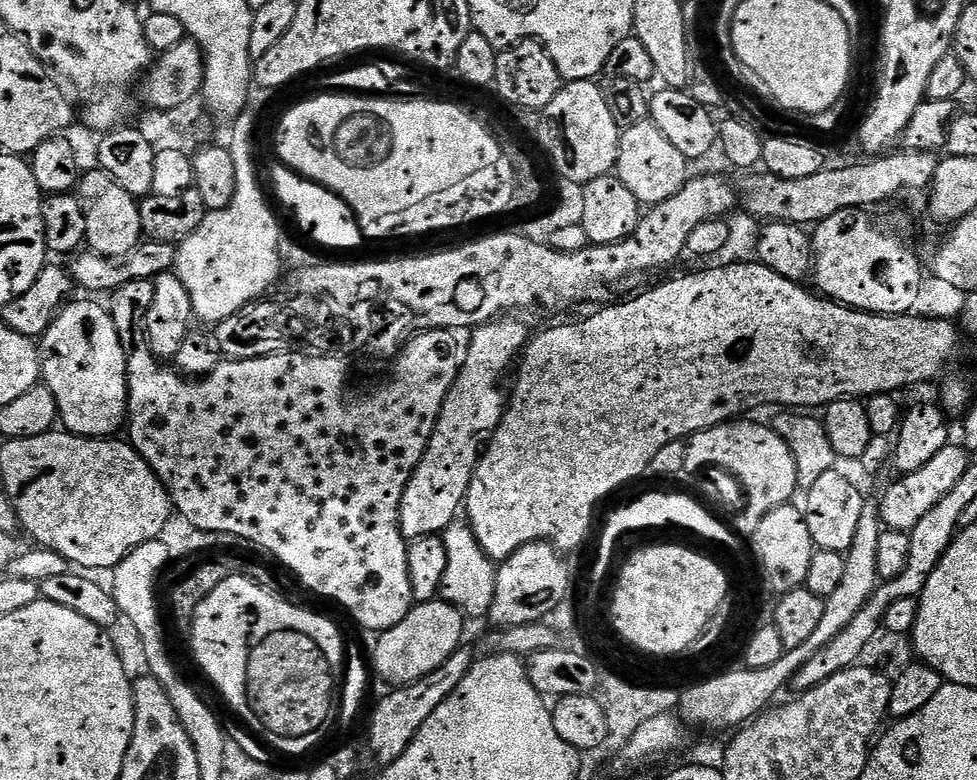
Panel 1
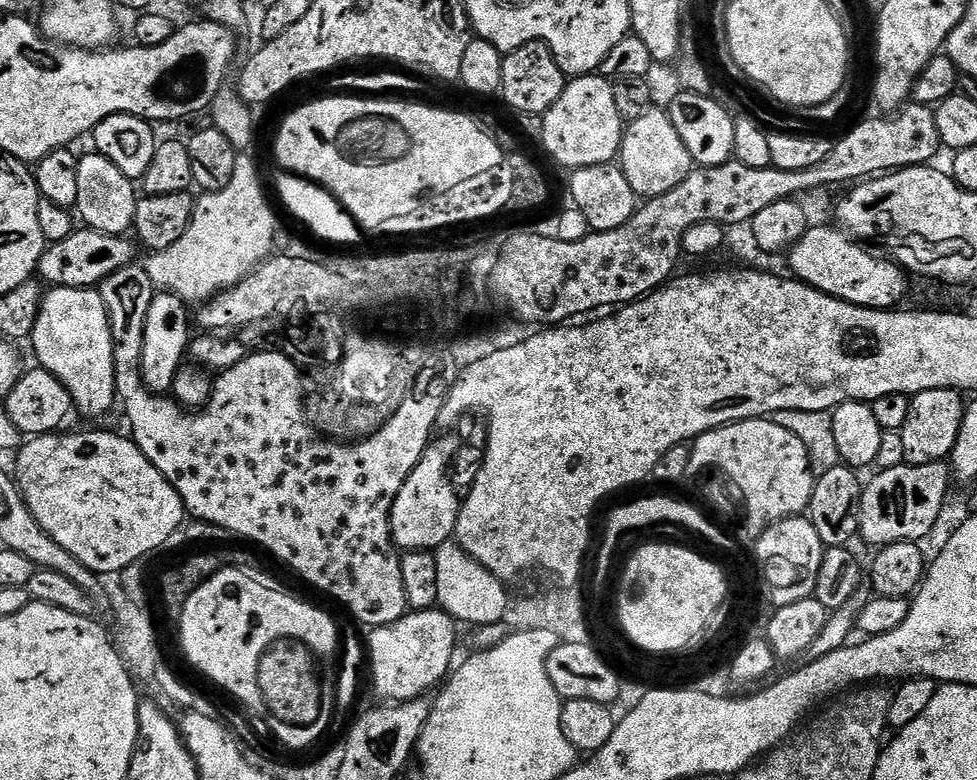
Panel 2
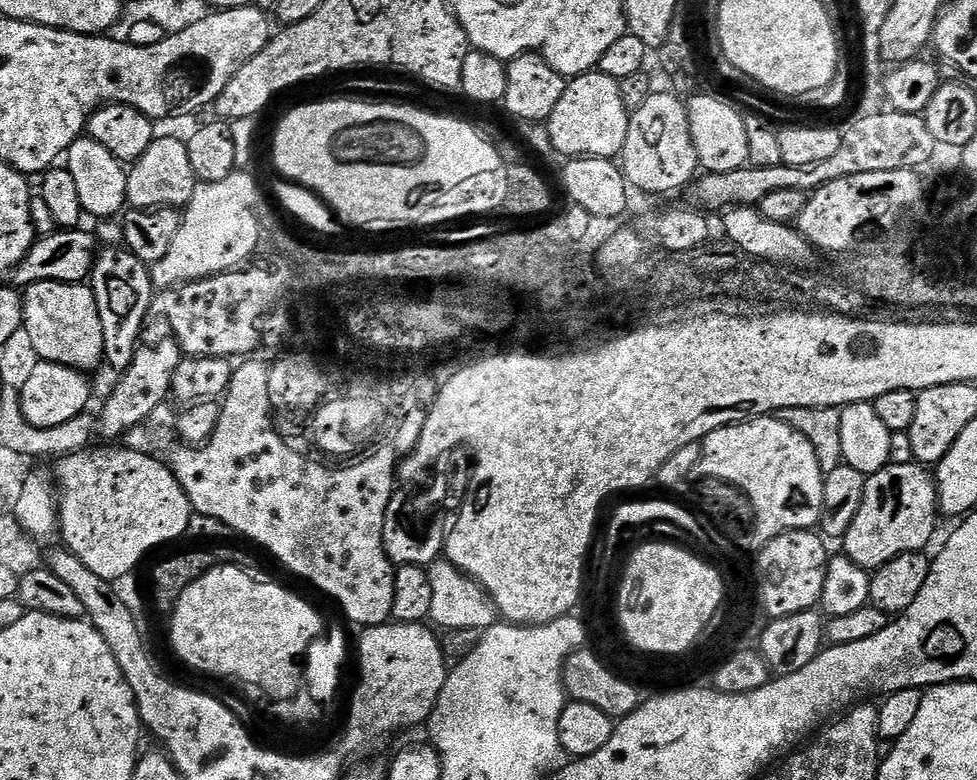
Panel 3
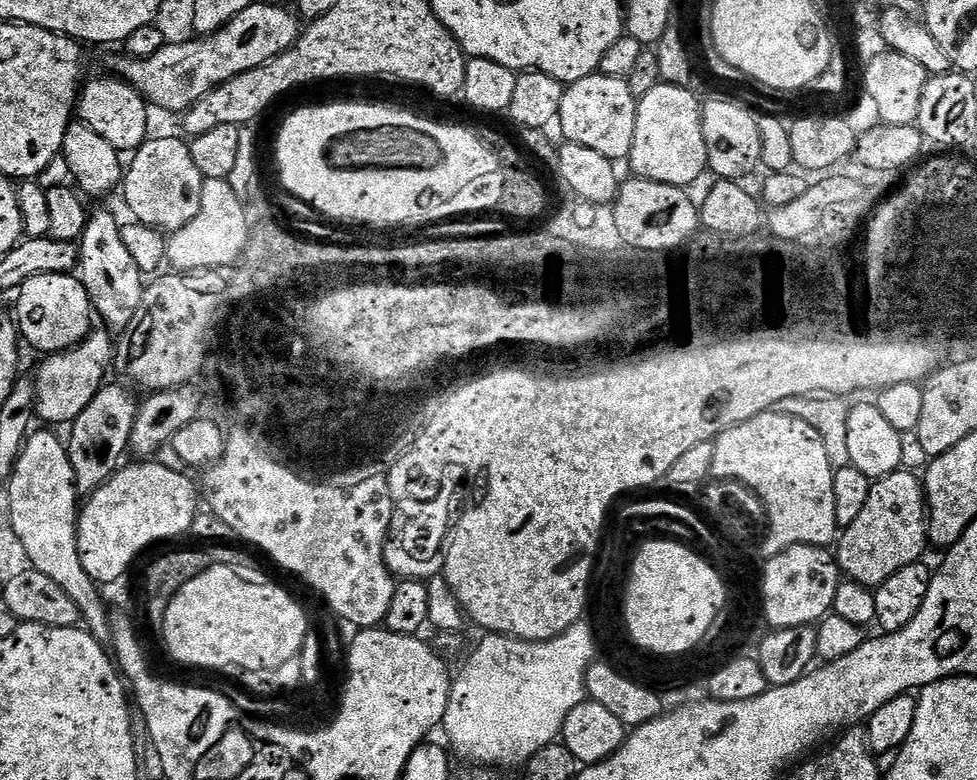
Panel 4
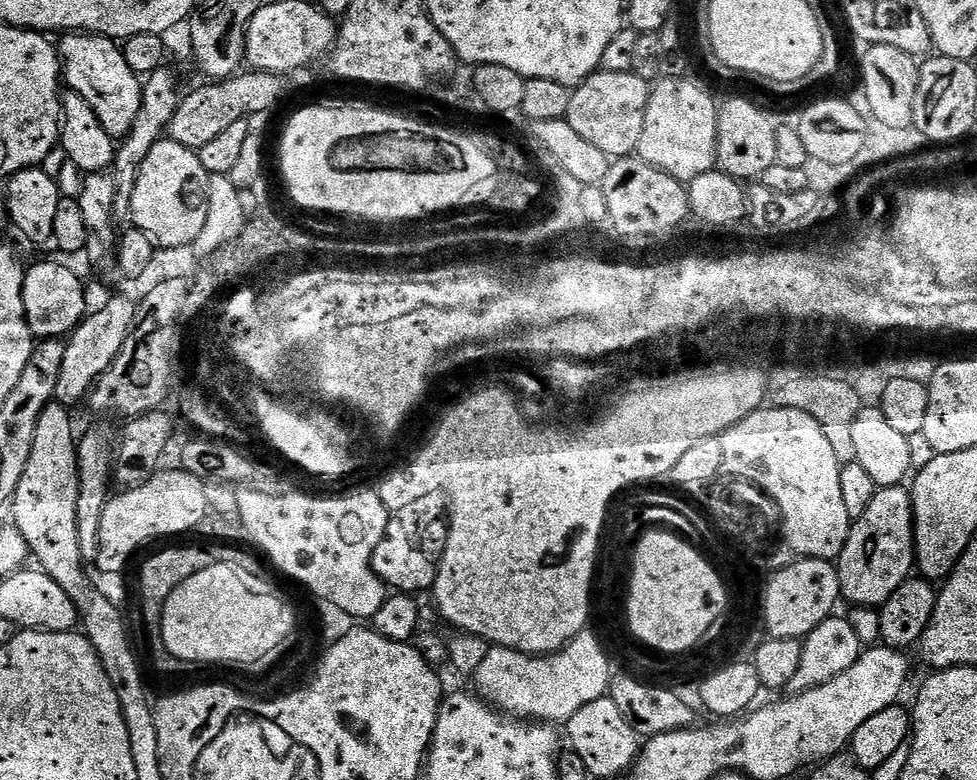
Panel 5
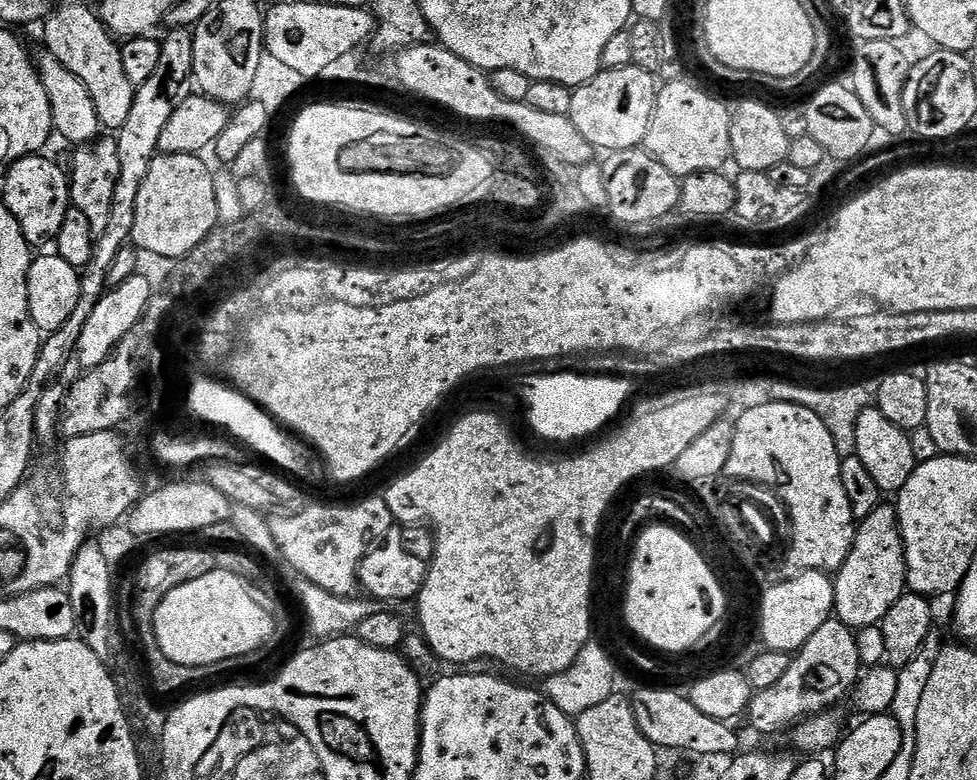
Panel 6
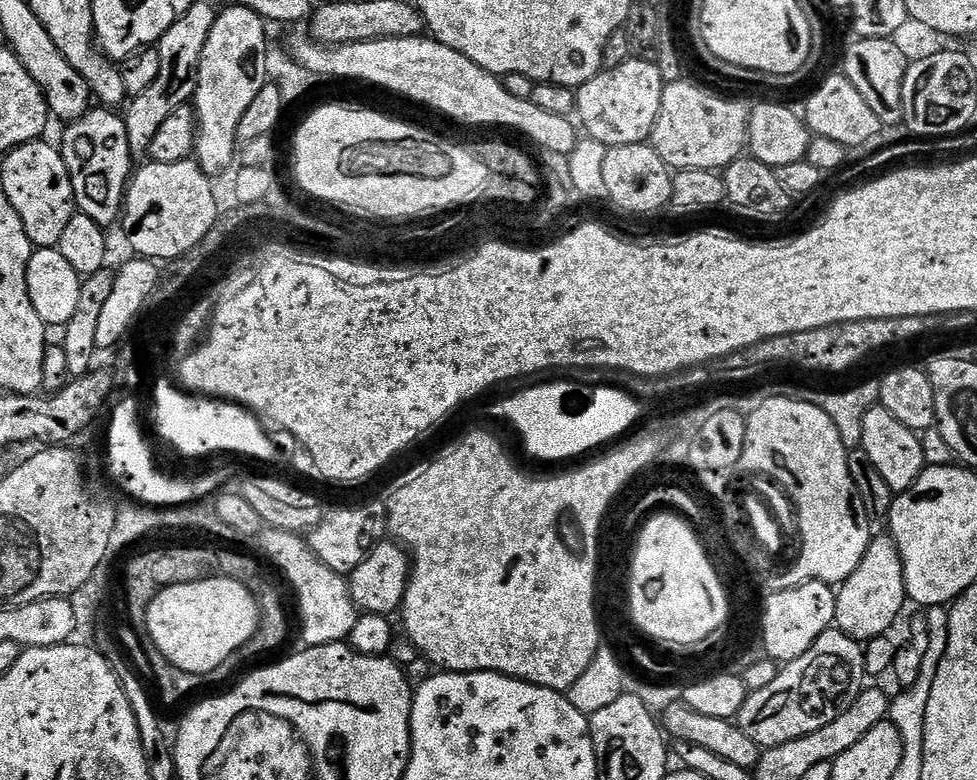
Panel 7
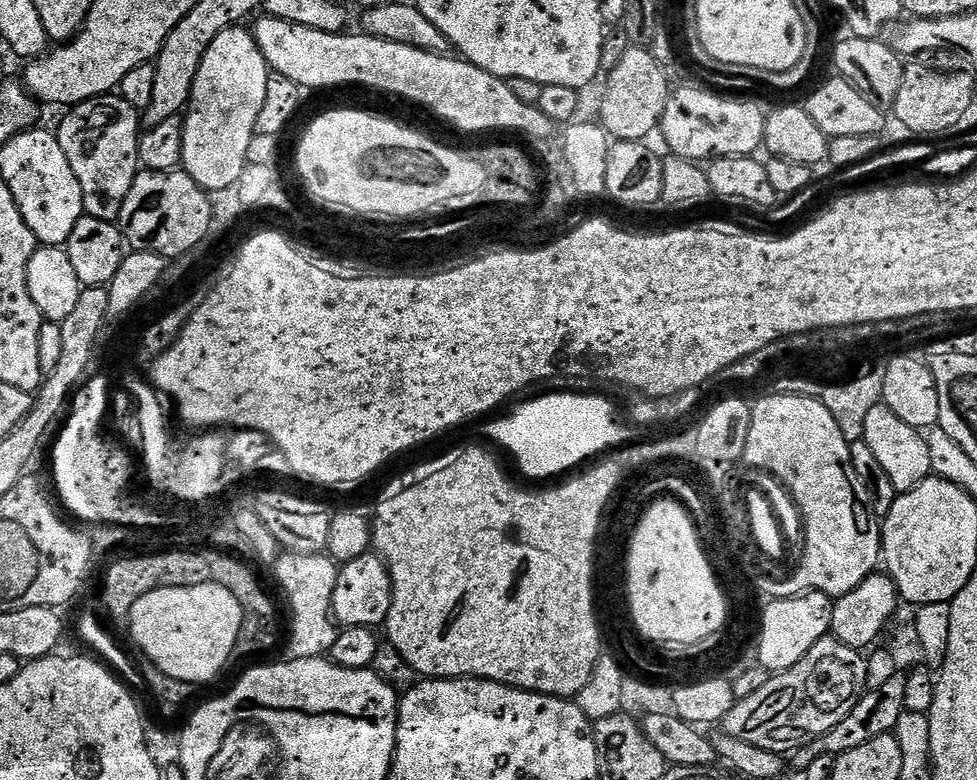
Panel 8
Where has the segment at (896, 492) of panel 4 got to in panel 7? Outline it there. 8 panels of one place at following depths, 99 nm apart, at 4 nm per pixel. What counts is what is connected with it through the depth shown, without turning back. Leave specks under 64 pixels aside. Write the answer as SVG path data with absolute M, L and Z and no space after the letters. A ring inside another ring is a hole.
M873 535L866 554L862 554L862 562L858 562L858 570L839 585L836 593L835 627L857 642L867 642L891 633L892 623L906 605L902 560L891 535L883 535Z

